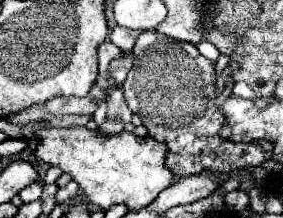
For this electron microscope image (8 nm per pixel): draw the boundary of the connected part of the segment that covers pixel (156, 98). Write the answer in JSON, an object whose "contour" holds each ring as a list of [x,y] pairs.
{"contour":[[[148,30],[138,36],[132,56],[134,56],[134,66],[122,84],[124,98],[128,102],[128,108],[142,118],[142,124],[148,128],[148,136],[168,146],[166,166],[174,172],[174,176],[184,178],[200,174],[202,170],[230,172],[238,168],[256,168],[266,160],[266,154],[256,144],[242,144],[242,142],[236,144],[220,136],[220,128],[226,124],[226,118],[216,108],[216,96],[218,96],[216,66],[212,60],[204,58],[194,44],[178,42],[166,38],[164,34],[158,34],[156,30]]]}

